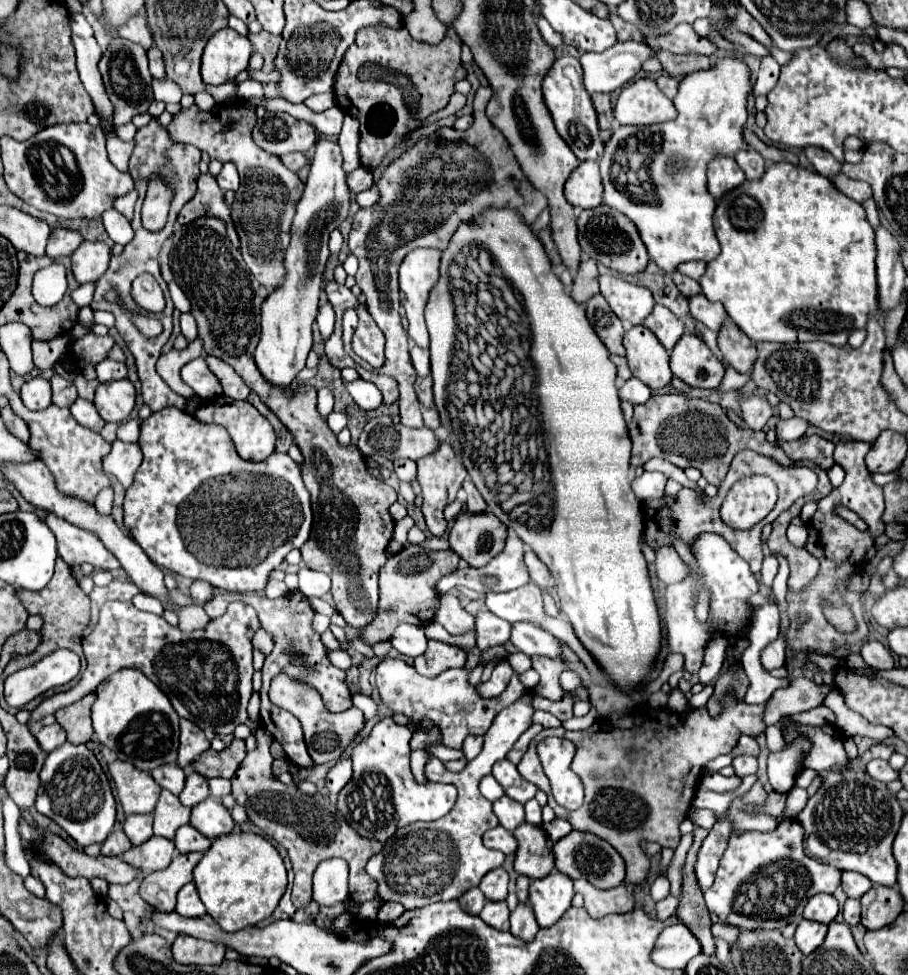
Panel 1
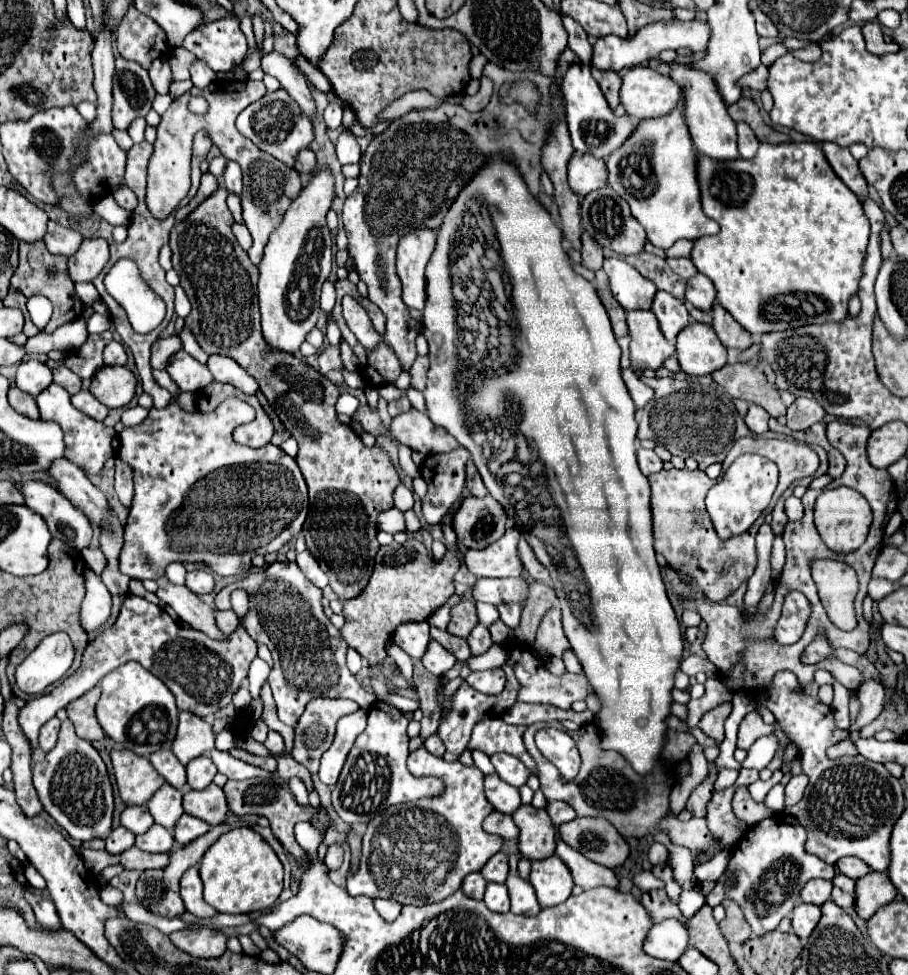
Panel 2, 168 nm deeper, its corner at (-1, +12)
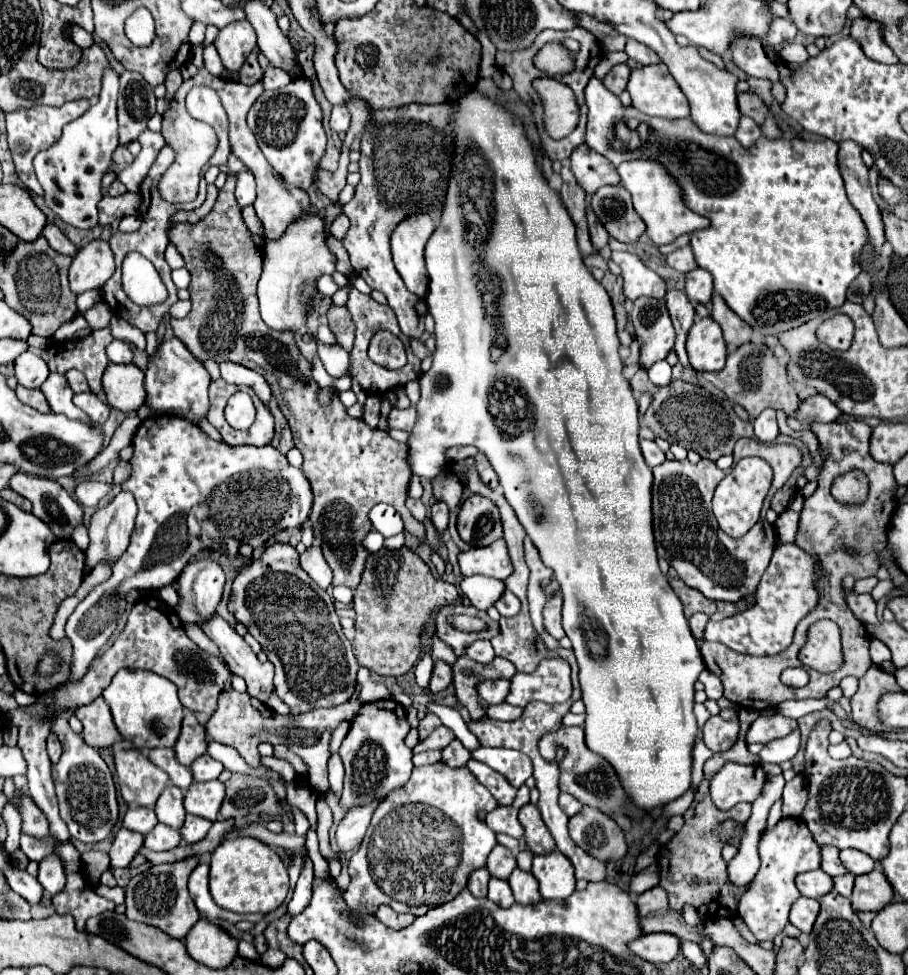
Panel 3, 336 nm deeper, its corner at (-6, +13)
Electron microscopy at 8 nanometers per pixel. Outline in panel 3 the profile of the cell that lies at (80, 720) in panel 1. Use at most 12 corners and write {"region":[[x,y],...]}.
{"region":[[102,696],[74,714],[94,748],[120,740]]}

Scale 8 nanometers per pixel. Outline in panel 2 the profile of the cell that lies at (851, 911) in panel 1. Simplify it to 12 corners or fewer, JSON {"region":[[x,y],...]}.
{"region":[[835,873],[831,883],[835,887],[853,893],[855,881]]}

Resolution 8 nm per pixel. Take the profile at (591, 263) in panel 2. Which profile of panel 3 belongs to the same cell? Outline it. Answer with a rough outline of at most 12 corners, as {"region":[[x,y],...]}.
{"region":[[592,210],[588,230],[596,250],[608,246],[610,236]]}

